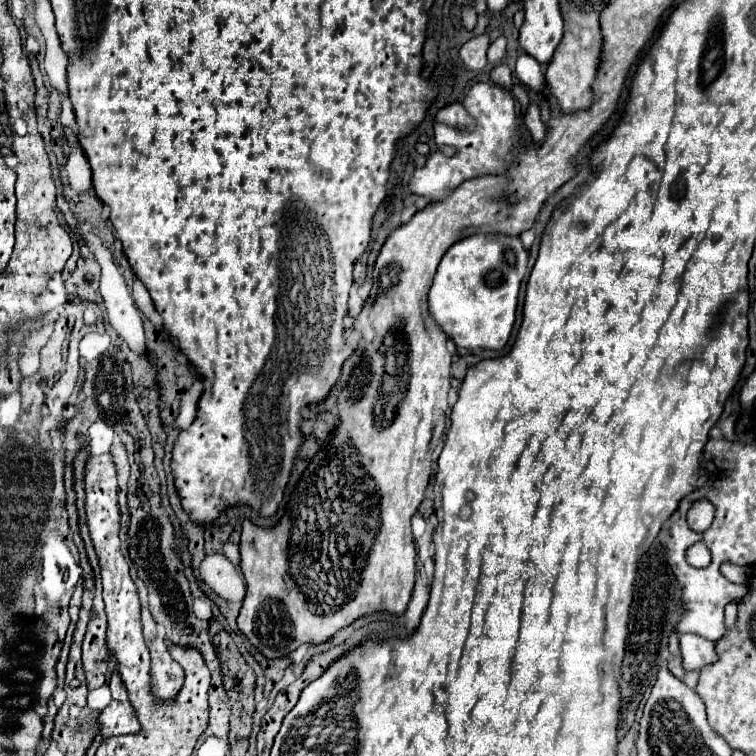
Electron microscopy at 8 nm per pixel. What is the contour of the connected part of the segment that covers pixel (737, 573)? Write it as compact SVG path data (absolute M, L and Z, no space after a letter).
M723 564L721 572L725 578L735 584L745 584L749 580L749 574L751 574L749 568L739 568L735 564Z

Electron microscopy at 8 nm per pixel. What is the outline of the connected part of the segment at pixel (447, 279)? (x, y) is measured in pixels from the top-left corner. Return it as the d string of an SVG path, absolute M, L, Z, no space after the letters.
M477 234L453 244L443 256L429 290L429 312L443 332L461 348L501 350L513 330L527 250L519 238Z

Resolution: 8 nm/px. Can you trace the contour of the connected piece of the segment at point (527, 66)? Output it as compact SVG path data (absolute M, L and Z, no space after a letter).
M525 52L519 54L515 69L517 69L517 78L525 86L529 86L535 92L541 92L543 90L543 82L545 82L543 68L541 68L541 64L533 56L529 56Z

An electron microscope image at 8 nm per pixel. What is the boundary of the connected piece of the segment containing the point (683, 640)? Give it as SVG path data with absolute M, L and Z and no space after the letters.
M681 634L679 644L681 644L681 654L683 654L683 668L687 672L701 670L717 660L715 642L699 634Z

